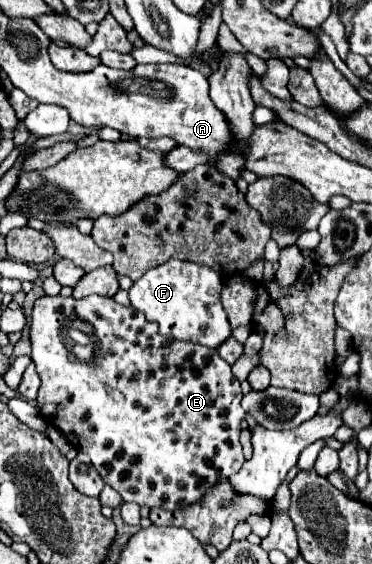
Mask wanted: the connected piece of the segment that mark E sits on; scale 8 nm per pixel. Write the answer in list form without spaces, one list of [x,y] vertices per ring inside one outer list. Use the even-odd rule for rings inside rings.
[[[62,295],[38,297],[32,309],[30,341],[32,361],[42,379],[36,399],[42,417],[62,431],[72,447],[90,457],[104,483],[116,489],[124,501],[174,511],[196,503],[218,479],[242,469],[240,423],[246,411],[240,405],[240,381],[234,379],[230,365],[214,349],[162,337],[158,327],[140,311],[98,295],[80,301]],[[80,323],[90,325],[100,341],[92,363],[82,363],[72,353],[68,329],[80,327]]]

